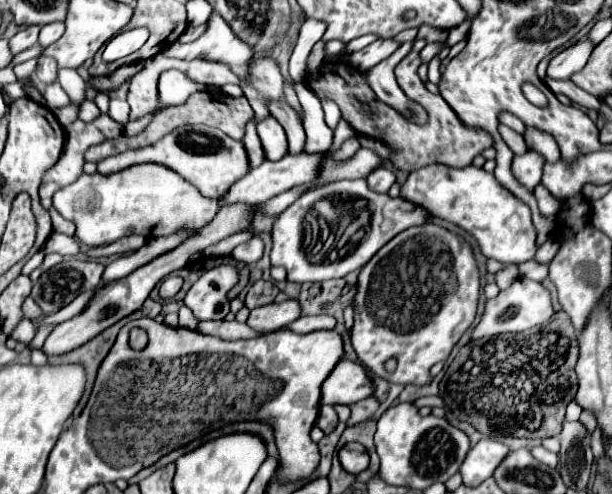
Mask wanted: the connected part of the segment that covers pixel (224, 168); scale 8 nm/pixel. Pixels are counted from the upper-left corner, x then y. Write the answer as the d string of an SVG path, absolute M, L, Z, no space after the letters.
M186 125L186 127L174 129L170 135L166 135L154 145L126 151L114 157L106 157L104 161L98 163L98 171L110 175L120 169L126 169L128 165L140 165L140 163L166 165L168 169L180 173L188 183L196 185L196 189L204 197L212 197L212 199L220 199L234 181L238 181L240 177L244 177L244 173L248 173L248 157L246 157L244 145L228 137L224 131L212 129L206 125L192 125L192 127Z

